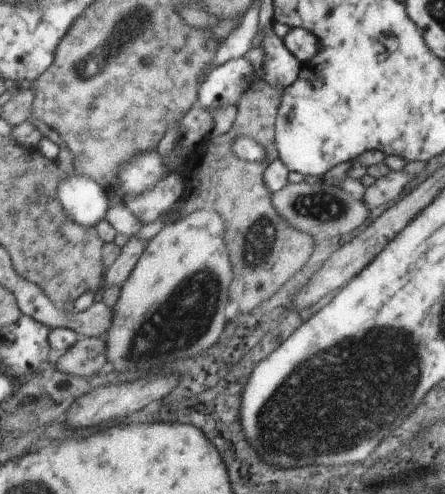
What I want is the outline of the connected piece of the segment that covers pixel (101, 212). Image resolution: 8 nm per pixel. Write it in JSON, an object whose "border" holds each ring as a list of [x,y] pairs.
{"border":[[[73,173],[60,182],[58,196],[63,208],[75,222],[90,227],[99,224],[107,214],[110,203],[107,191],[95,180]]]}

